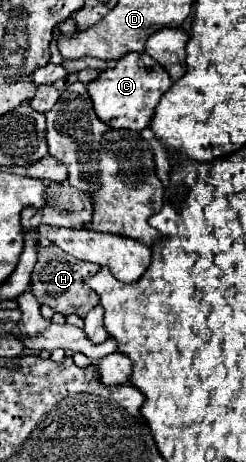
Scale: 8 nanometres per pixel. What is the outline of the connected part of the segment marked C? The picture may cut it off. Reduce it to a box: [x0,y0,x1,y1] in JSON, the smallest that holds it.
[86,53,172,131]

